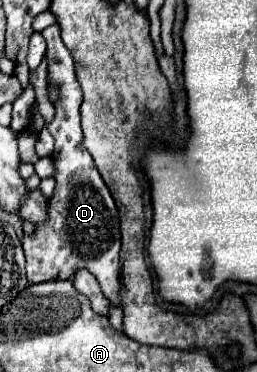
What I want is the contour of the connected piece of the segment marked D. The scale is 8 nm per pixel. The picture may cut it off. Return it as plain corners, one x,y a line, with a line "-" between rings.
51,25
42,31
46,41
48,76
58,86
58,98
54,100
54,119
48,130
54,138
54,180
56,188
48,200
46,224
36,224
34,232
24,234
26,270
30,282
48,280
72,280
80,268
86,268
100,284
104,296
110,300
120,294
120,220
116,204
106,188
90,152
82,146
80,128
80,104
82,90
74,74
74,60
60,38
60,28

